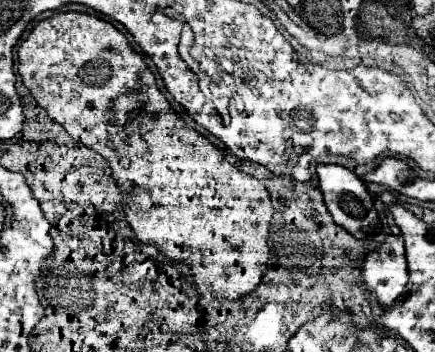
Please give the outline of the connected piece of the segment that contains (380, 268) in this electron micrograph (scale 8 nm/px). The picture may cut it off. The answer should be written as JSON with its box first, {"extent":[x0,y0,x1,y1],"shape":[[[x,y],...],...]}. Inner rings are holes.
{"extent":[362,239,408,305],"shape":[[[386,239],[386,243],[368,253],[362,263],[362,277],[382,305],[392,305],[404,291],[408,281],[408,265],[402,239]]]}

